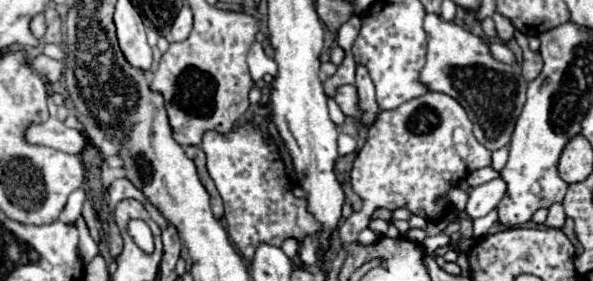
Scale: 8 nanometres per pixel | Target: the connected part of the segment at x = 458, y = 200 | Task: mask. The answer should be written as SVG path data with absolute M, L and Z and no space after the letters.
M452 188L452 190L450 190L450 202L454 204L454 208L456 208L458 212L464 212L466 200L468 200L468 192L466 192L466 190L462 190L462 188Z

